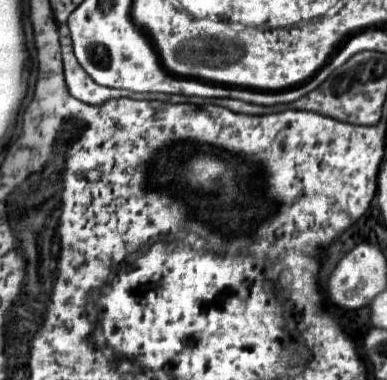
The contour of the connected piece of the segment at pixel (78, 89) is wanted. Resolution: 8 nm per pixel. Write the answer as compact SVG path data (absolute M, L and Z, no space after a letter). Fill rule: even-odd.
M69 36L61 38L61 54L63 54L63 68L65 68L65 82L69 86L69 94L81 102L87 104L105 104L111 98L135 98L135 100L161 100L161 94L135 94L129 92L125 94L123 90L113 90L113 88L103 88L99 84L95 84L87 72L83 72L83 68L79 66L79 62L75 60L73 48L71 48L71 40Z

